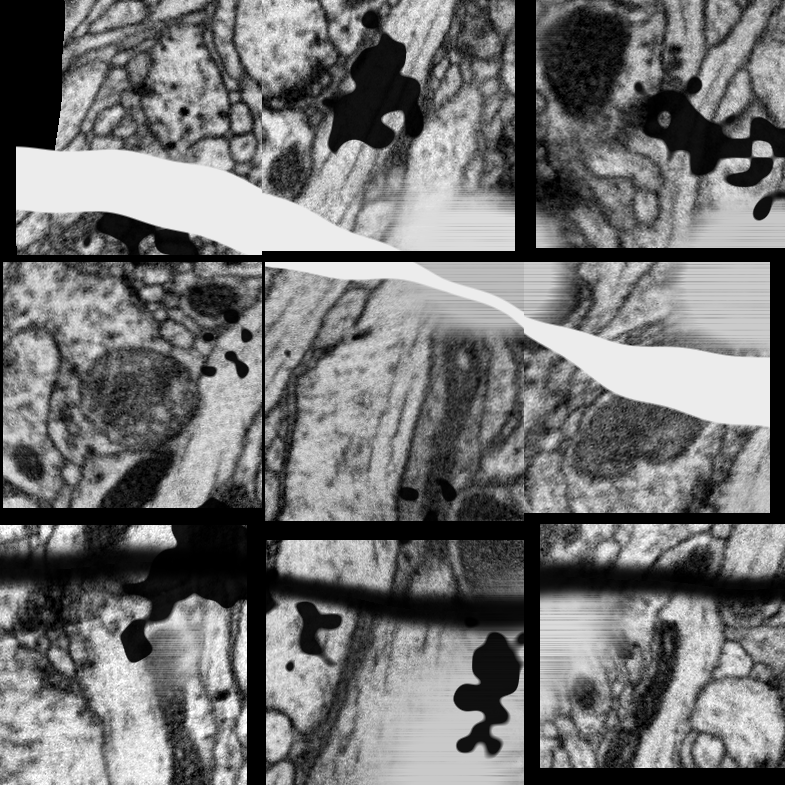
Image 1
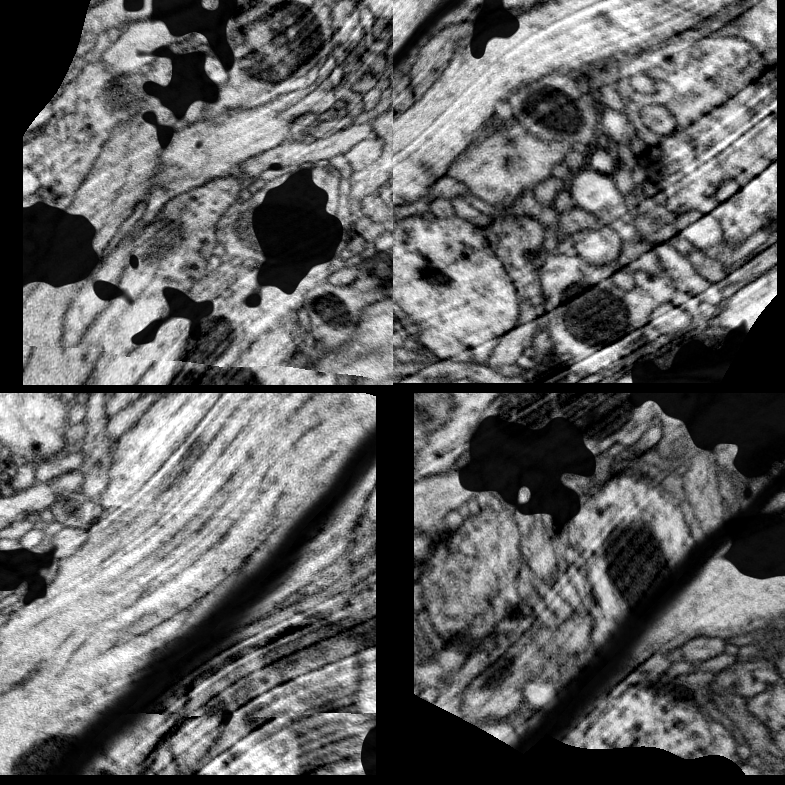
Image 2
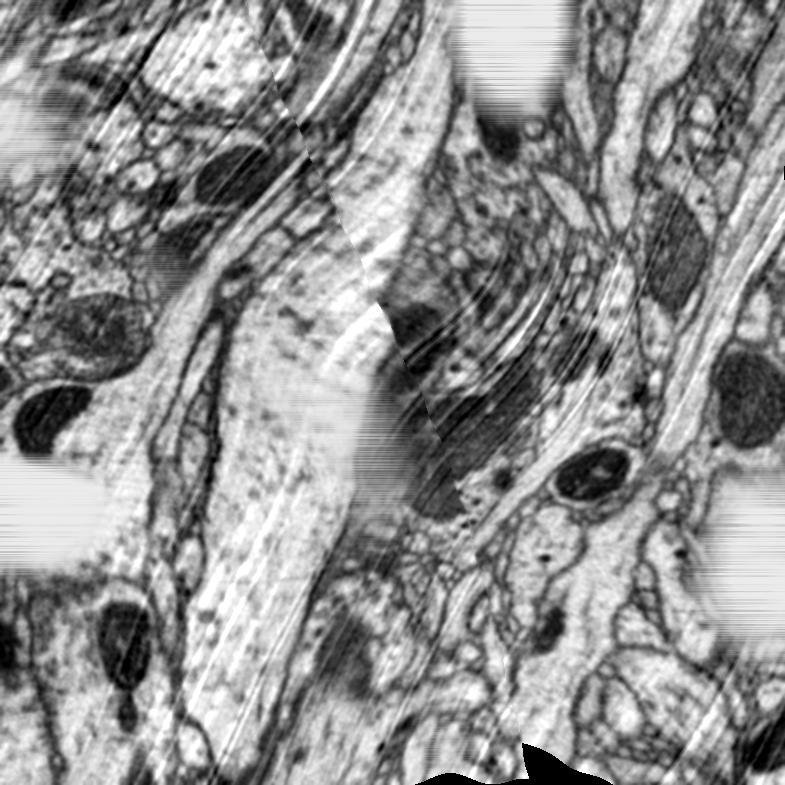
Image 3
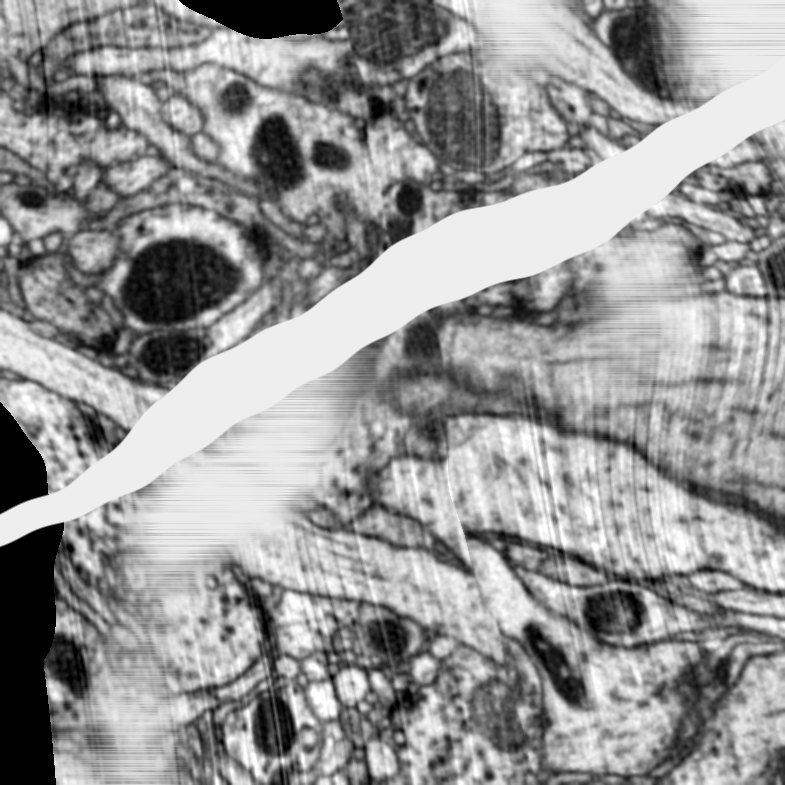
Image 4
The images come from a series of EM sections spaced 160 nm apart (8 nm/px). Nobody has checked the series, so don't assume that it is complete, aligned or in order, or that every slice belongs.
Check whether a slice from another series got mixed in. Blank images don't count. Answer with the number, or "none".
none

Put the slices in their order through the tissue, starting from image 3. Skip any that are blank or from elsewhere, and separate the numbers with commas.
3, 1, 4, 2

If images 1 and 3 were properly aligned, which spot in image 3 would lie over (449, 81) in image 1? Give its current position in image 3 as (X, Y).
(405, 64)

